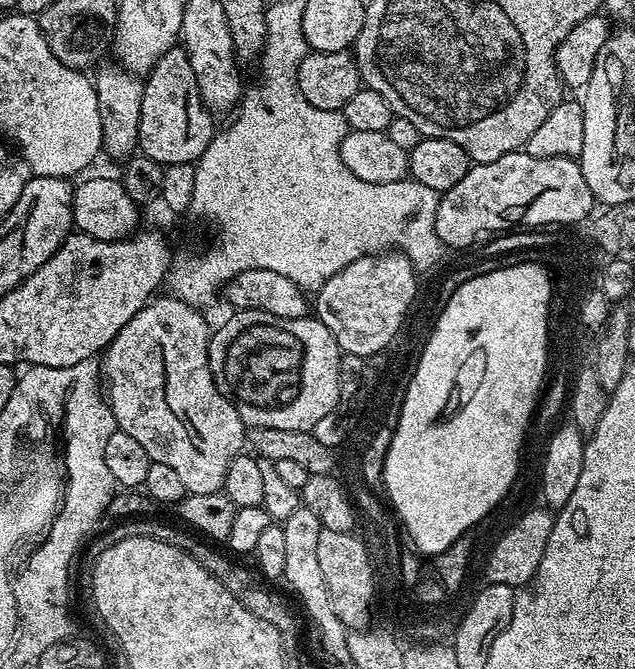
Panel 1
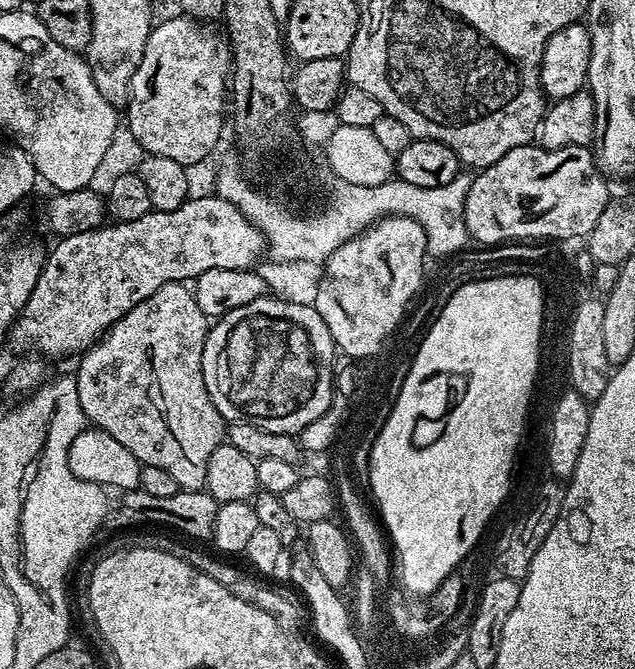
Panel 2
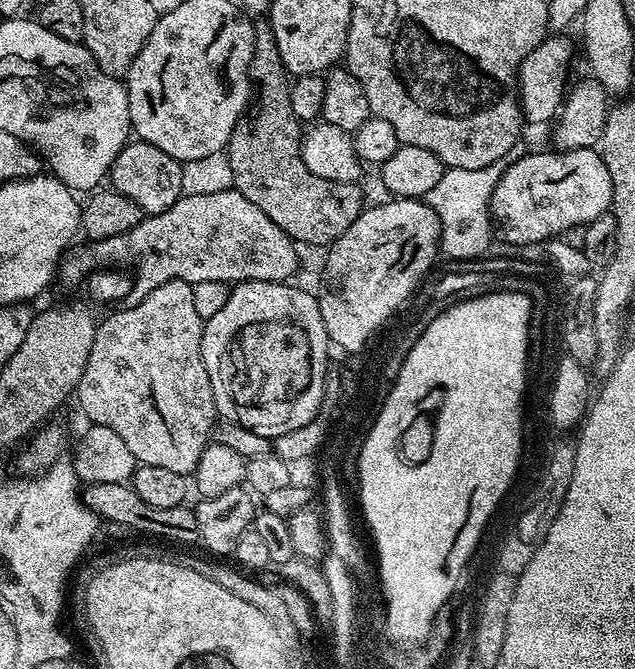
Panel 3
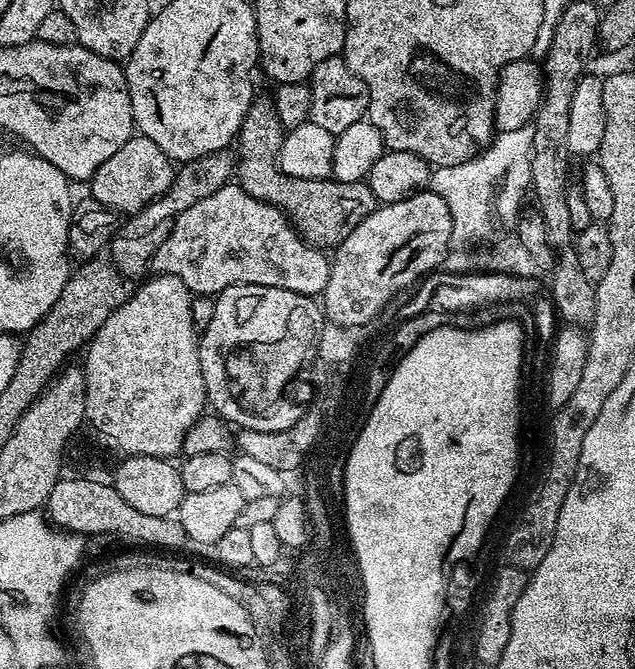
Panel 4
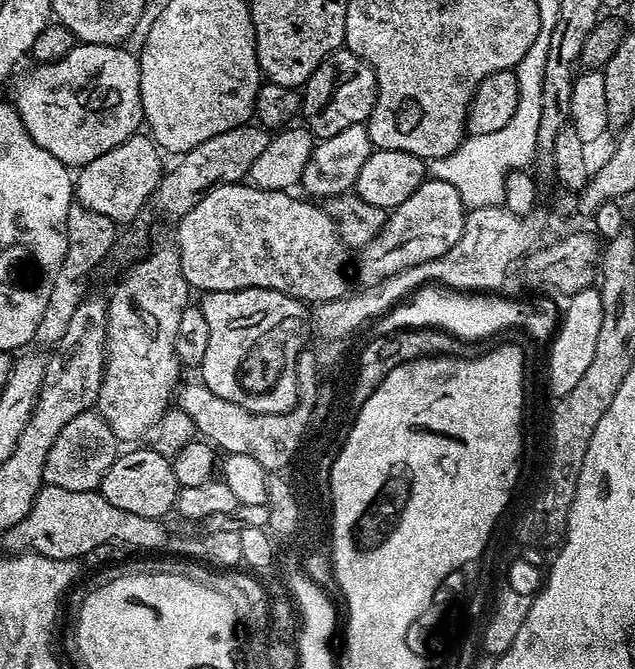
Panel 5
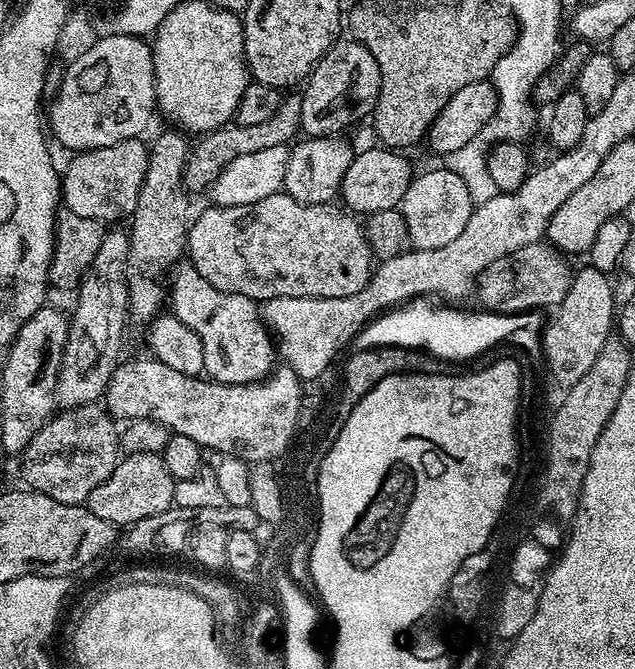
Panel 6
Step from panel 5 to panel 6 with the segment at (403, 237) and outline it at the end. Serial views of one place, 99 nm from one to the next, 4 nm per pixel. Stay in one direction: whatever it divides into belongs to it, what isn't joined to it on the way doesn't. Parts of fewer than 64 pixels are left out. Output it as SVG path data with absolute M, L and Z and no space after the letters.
M440 166L433 172L413 175L410 186L402 198L399 209L406 218L408 243L413 249L434 250L442 246L450 246L458 234L462 234L466 222L470 222L470 214L474 201L470 190L466 190L466 182L458 178L446 166Z

